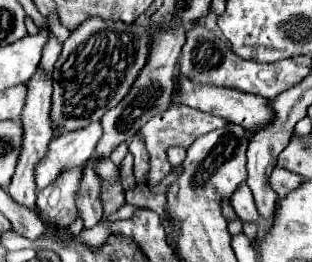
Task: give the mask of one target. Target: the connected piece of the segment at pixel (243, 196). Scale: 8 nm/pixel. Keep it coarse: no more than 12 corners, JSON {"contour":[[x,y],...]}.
{"contour":[[242,184],[232,196],[236,216],[246,222],[260,222],[250,188]]}

